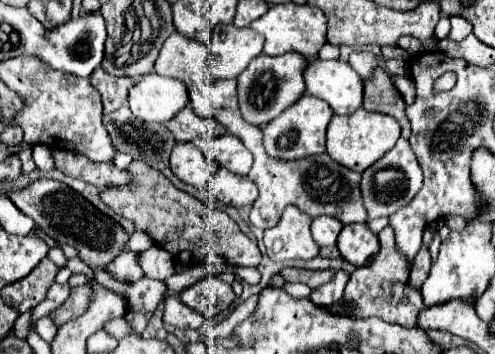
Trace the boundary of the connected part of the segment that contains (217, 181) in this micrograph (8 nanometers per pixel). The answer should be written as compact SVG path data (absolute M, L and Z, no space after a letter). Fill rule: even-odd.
M219 168L207 184L207 192L225 206L251 206L257 198L257 186L247 178Z

